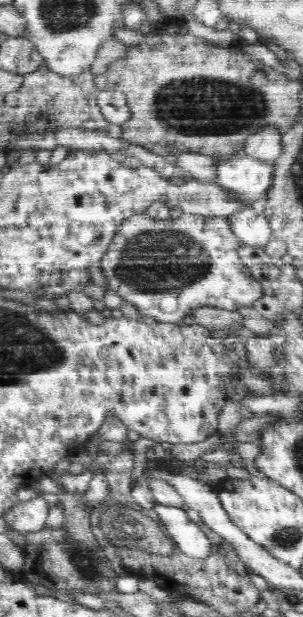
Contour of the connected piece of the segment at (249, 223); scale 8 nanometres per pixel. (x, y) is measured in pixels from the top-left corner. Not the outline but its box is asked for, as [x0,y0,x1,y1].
[228,206,273,246]

